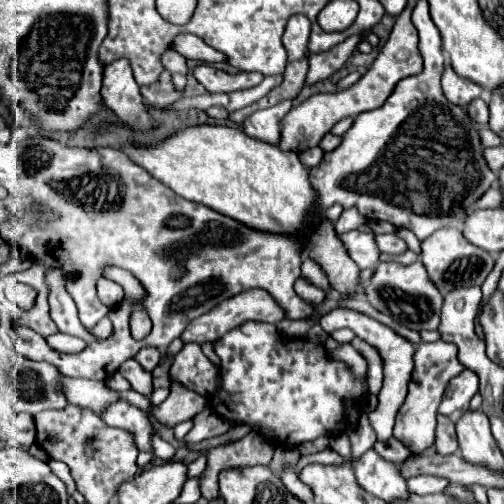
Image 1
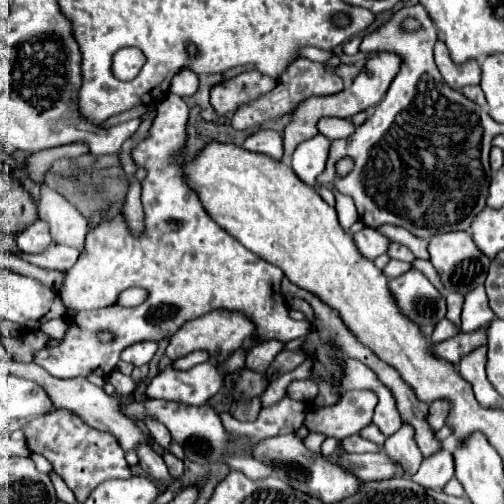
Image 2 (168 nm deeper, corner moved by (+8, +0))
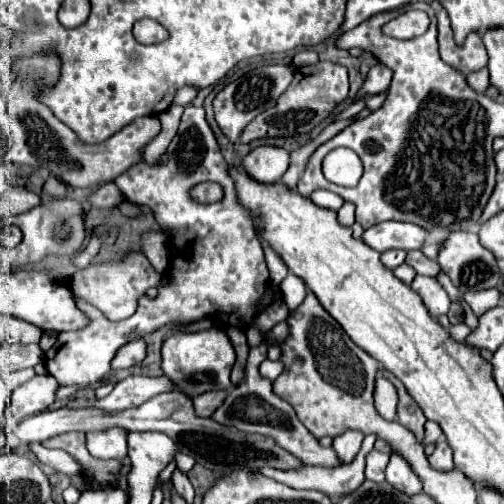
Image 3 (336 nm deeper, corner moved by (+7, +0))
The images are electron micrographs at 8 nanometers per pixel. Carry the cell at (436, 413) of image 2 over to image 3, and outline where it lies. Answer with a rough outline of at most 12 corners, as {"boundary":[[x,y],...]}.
{"boundary":[[435,422],[425,424],[423,444],[441,438],[441,426]]}

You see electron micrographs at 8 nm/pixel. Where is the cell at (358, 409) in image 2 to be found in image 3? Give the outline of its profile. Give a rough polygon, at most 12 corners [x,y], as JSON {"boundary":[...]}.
{"boundary":[[383,376],[373,390],[377,414],[395,420],[397,392]]}

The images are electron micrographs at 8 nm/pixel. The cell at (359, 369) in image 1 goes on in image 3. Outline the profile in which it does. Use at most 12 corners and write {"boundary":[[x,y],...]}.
{"boundary":[[365,436],[351,464],[305,466],[299,472],[261,468],[293,488],[315,488],[329,498],[363,484],[365,456],[377,436]]}

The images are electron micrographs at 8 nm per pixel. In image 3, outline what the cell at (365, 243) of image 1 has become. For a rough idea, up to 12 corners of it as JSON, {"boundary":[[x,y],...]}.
{"boundary":[[381,222],[363,232],[377,252],[417,250],[427,232],[407,222]]}

